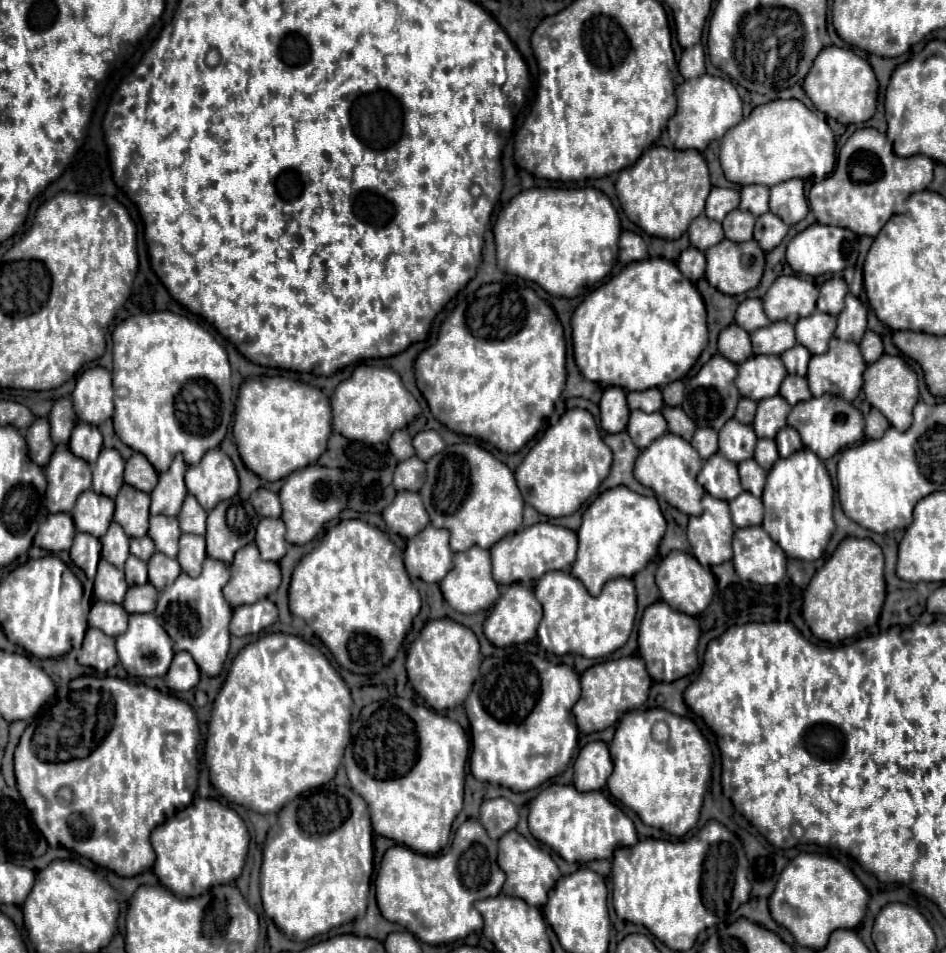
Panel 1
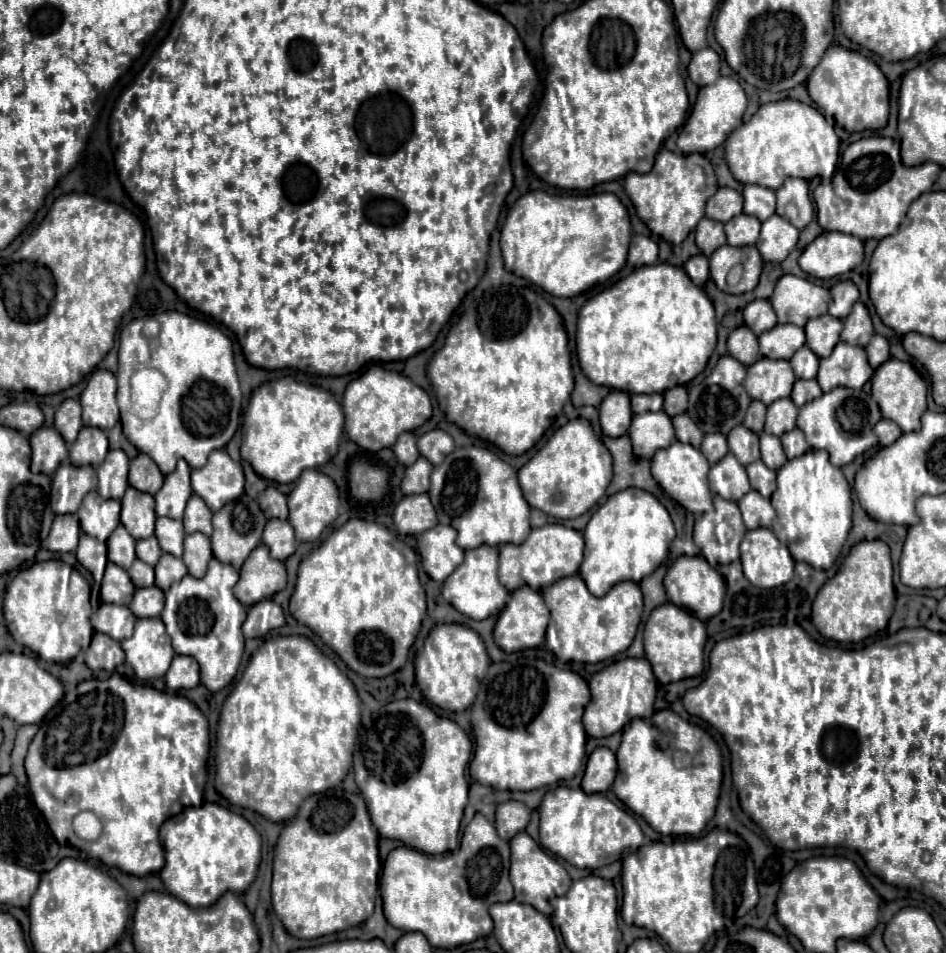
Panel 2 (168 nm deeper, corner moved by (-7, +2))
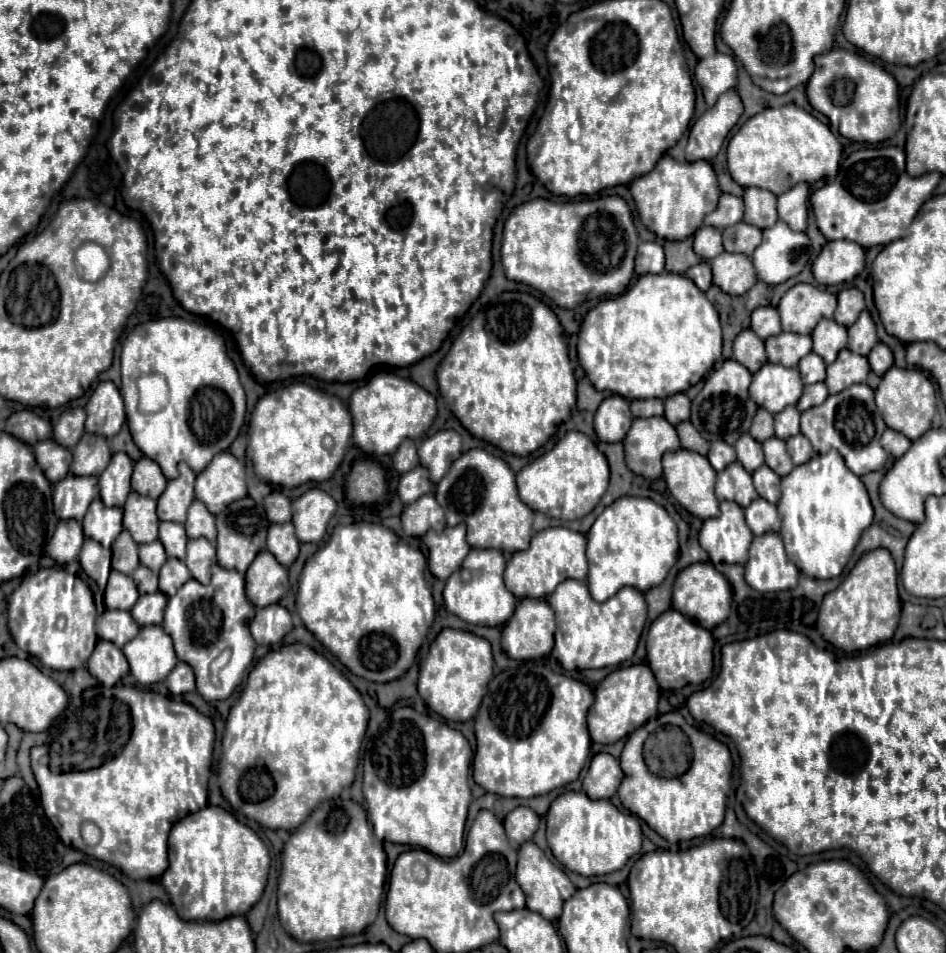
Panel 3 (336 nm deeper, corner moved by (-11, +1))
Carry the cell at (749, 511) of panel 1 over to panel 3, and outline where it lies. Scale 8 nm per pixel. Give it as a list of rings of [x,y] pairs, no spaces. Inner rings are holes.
[[[757,498],[745,508],[745,520],[755,536],[765,532],[779,532],[779,524],[781,524],[777,506],[767,502],[765,498]]]

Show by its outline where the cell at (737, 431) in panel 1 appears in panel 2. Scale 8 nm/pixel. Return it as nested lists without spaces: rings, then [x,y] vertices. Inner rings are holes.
[[[737,425],[737,429],[727,435],[727,441],[729,451],[737,457],[737,461],[741,461],[741,465],[747,467],[749,463],[759,459],[759,435],[749,433],[749,429],[745,429],[743,425]]]

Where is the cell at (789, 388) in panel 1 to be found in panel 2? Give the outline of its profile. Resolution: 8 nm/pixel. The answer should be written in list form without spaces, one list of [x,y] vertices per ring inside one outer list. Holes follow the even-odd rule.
[[[797,379],[795,385],[793,385],[791,399],[793,399],[793,403],[797,407],[801,407],[801,405],[805,405],[805,403],[809,403],[809,401],[821,397],[821,395],[823,395],[823,391],[821,391],[821,387],[819,387],[819,383],[815,379],[811,379],[811,381]]]

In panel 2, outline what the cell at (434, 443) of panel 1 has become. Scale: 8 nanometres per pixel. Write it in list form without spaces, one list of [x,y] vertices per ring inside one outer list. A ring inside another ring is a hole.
[[[433,429],[417,439],[419,453],[431,463],[439,465],[451,451],[453,451],[453,437],[441,429]]]

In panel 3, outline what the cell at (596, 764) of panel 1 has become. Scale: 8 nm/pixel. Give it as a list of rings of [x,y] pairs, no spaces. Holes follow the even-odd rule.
[[[595,754],[591,766],[583,778],[583,792],[593,800],[607,800],[615,794],[623,780],[623,770],[619,760],[611,754]]]

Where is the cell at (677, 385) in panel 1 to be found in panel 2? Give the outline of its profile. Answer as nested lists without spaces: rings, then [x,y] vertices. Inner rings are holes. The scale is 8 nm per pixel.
[[[677,385],[677,387],[669,389],[669,391],[665,391],[663,397],[665,397],[663,411],[669,417],[675,417],[675,415],[685,413],[685,409],[687,409],[687,389],[683,385]]]

